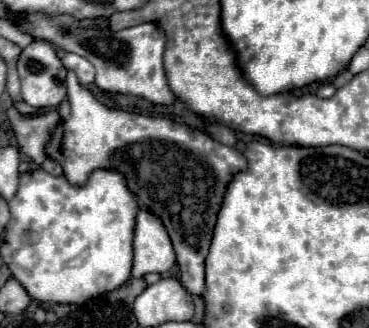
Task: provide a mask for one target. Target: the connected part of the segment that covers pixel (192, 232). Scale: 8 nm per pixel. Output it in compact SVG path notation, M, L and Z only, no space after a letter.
M75 72L67 74L67 90L71 114L51 132L45 154L61 164L65 178L73 186L85 184L91 172L99 168L117 170L137 198L139 208L157 216L165 226L177 254L181 284L187 292L201 296L205 286L205 258L225 190L237 172L247 170L247 158L199 128L175 124L169 118L107 108L91 90L79 84Z

